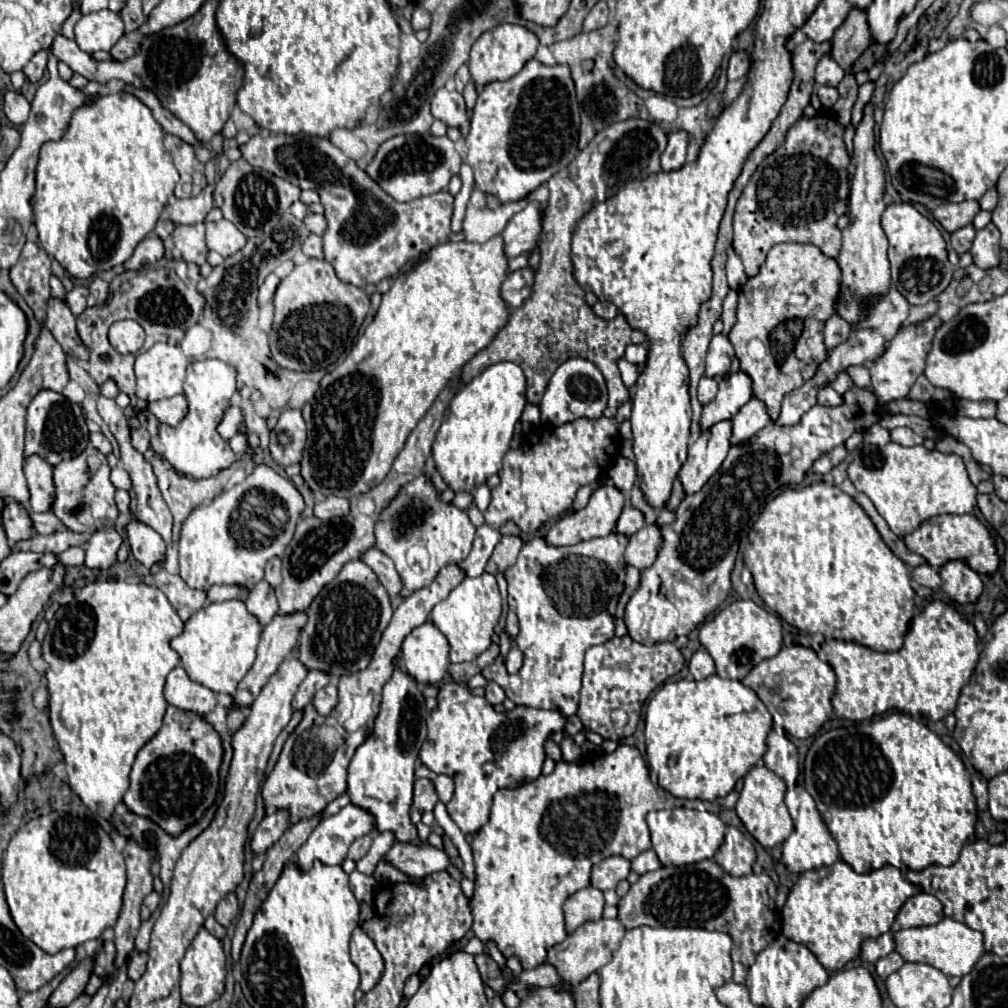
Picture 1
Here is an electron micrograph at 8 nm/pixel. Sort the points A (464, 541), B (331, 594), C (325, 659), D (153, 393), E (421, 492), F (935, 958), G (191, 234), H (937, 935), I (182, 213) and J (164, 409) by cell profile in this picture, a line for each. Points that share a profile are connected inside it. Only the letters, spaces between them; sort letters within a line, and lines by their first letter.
A E
B C
D
F H
G
I
J

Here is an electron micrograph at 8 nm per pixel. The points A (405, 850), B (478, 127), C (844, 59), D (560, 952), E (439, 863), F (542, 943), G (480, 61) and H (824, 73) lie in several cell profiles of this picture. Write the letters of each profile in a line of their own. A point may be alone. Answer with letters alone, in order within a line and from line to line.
A E
B
C
D
F
G
H

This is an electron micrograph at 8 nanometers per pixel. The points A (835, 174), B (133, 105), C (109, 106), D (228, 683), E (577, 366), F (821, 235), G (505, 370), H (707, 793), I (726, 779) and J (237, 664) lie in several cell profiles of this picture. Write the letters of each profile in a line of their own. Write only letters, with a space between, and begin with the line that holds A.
A F
B C
D J
E
G
H I

